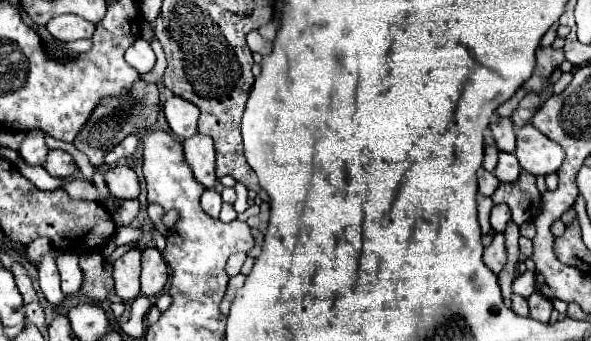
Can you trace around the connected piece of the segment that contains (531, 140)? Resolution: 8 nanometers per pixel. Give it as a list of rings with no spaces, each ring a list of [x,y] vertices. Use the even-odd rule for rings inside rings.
[[[525,124],[515,130],[517,134],[517,150],[515,156],[523,170],[533,176],[547,176],[559,170],[563,164],[565,152],[563,148],[541,134],[533,124]]]

